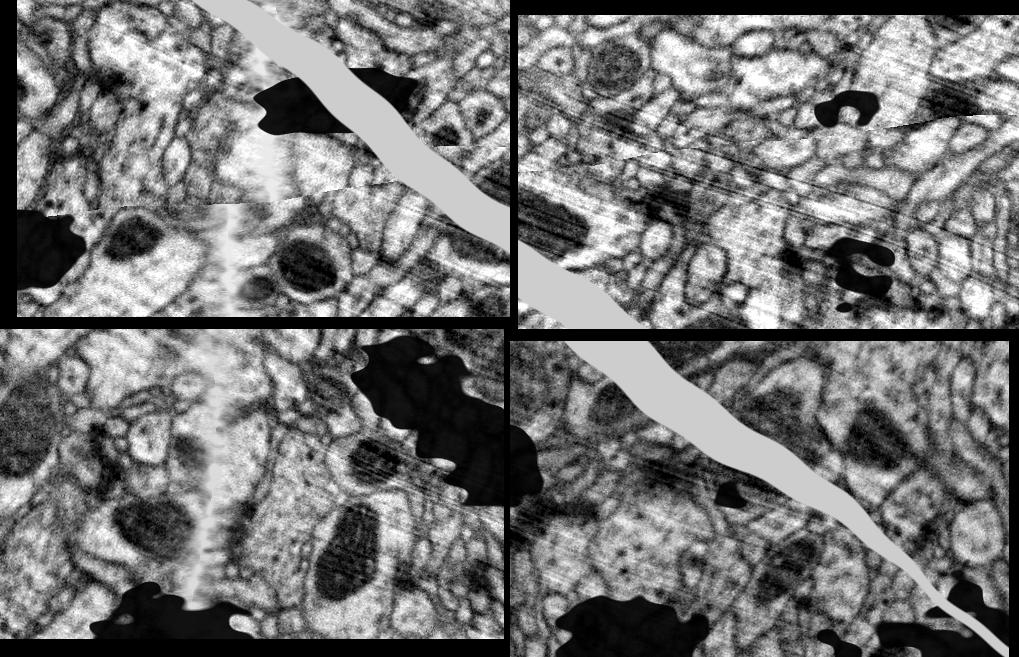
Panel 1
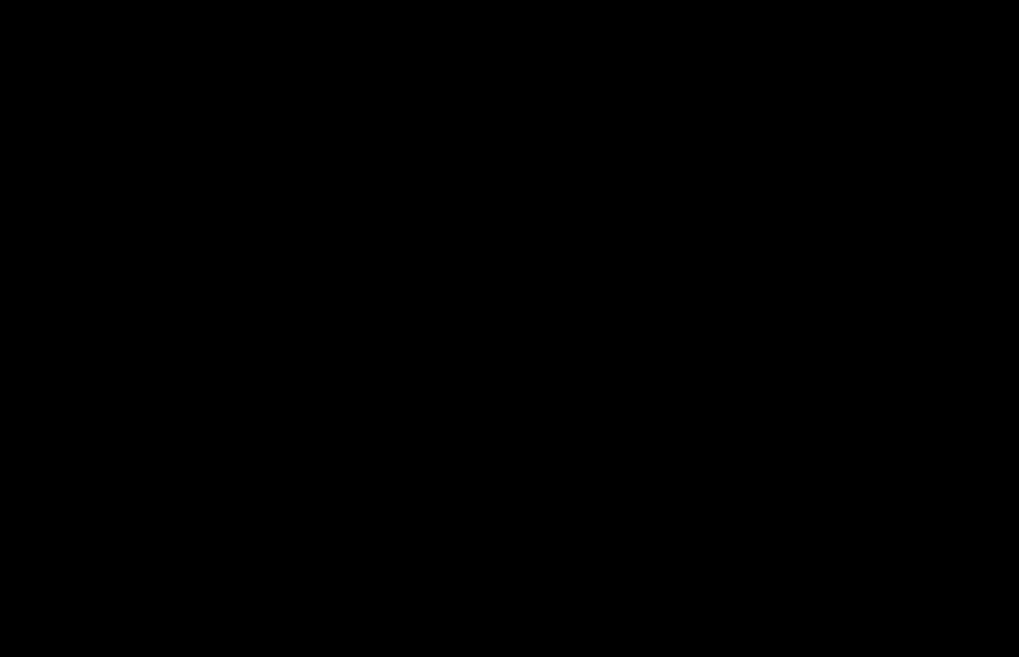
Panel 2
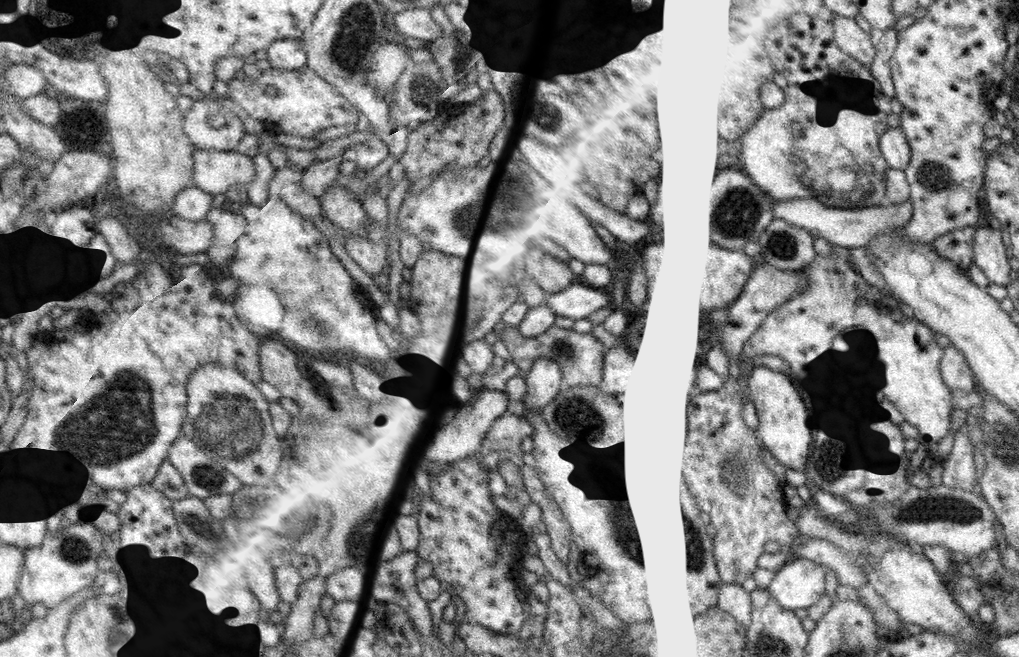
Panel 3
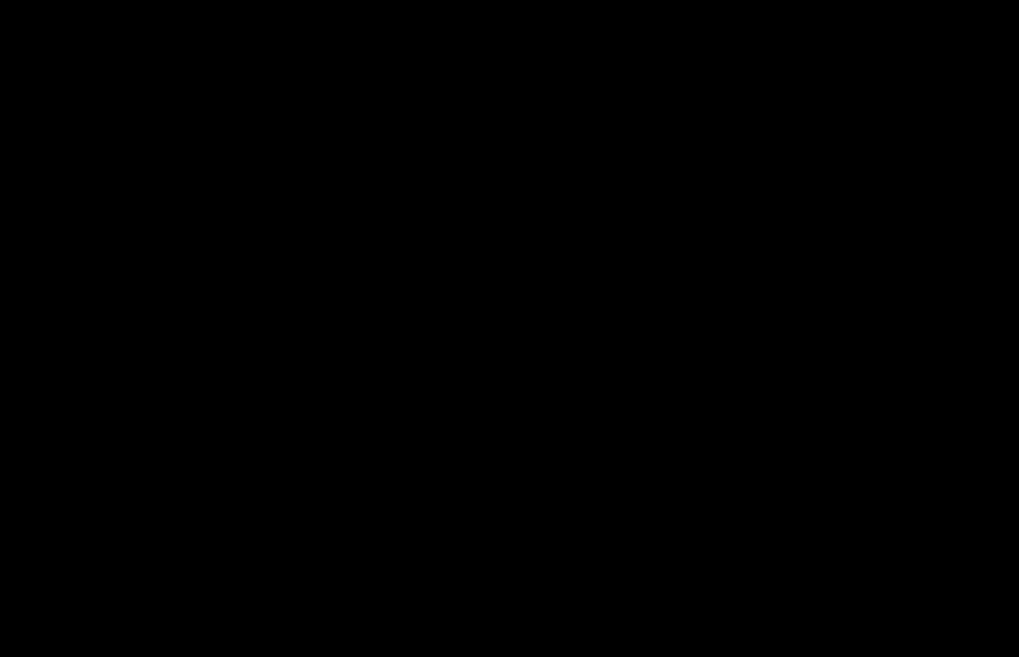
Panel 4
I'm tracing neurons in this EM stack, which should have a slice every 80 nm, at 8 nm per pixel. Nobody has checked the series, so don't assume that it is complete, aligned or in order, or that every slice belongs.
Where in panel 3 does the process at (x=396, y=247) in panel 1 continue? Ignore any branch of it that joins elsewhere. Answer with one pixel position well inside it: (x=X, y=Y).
(x=546, y=162)

